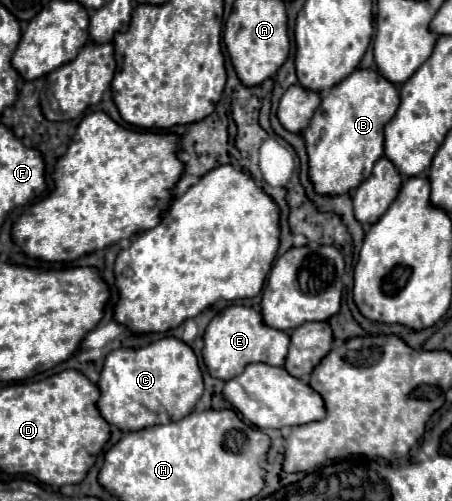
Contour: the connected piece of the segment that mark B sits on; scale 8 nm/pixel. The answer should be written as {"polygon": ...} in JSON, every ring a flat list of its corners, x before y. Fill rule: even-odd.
{"polygon":[[354,70,324,94,310,126,302,132,308,152,308,178,318,194,350,194,368,178,372,164,384,154,384,126,400,104,396,90,376,70]]}

